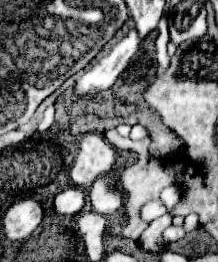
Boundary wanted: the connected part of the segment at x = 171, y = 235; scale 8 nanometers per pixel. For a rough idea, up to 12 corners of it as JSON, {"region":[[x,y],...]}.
{"region":[[169,226],[163,232],[163,244],[181,240],[185,230],[181,226]]}

